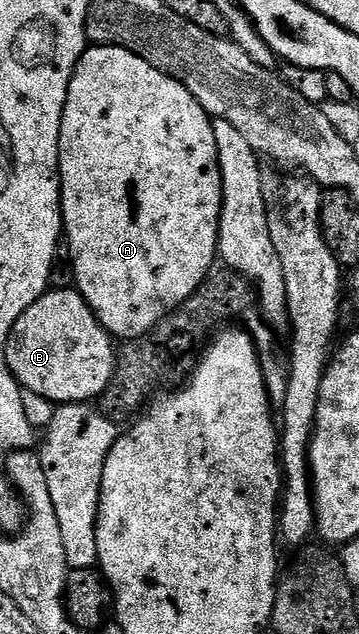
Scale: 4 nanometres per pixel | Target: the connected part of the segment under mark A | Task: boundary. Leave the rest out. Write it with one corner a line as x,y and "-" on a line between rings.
91,45
80,56
80,60
74,65
74,74
70,78
68,84
68,100
64,104
64,116
60,124
60,156
58,157
58,171
60,172
60,180
62,181
62,224
64,227
65,245
70,245
69,261
74,266
74,286
87,304
90,305
90,311
93,312
99,324
104,327
106,333
118,340
133,340
135,338
145,338
161,323
162,319
175,313
178,307
185,306
189,298
193,298
202,286
203,280
210,273
215,265
216,259
219,257
218,252
218,229
220,228
220,212
222,211
222,177
220,176
220,164
218,163
218,149
216,148
216,132
214,131
214,122
209,114
206,113
198,101
196,96
192,96
192,92
188,92
188,88
184,88
184,84
180,84
176,79
169,78
164,72
160,72
156,68
152,68
152,64
145,62
140,56
136,56
131,50
126,50
122,46
99,46

